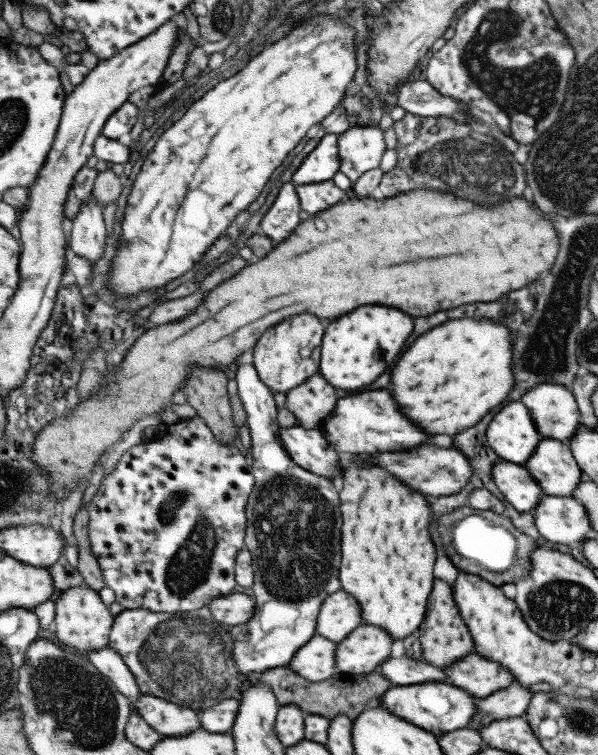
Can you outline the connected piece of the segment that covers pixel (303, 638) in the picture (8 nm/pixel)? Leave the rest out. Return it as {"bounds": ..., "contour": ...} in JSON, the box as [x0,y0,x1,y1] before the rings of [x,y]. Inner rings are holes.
{"bounds":[232,363,341,676],"contour":[[[253,363],[234,366],[232,376],[236,380],[238,396],[247,416],[251,436],[251,455],[256,477],[254,493],[250,494],[247,507],[246,548],[251,551],[254,566],[253,596],[257,608],[253,620],[235,633],[234,657],[240,674],[259,676],[261,672],[289,665],[294,656],[316,634],[319,613],[326,598],[341,589],[339,565],[341,564],[341,499],[333,482],[306,467],[299,466],[278,435],[279,408],[269,386],[265,386]]]}

